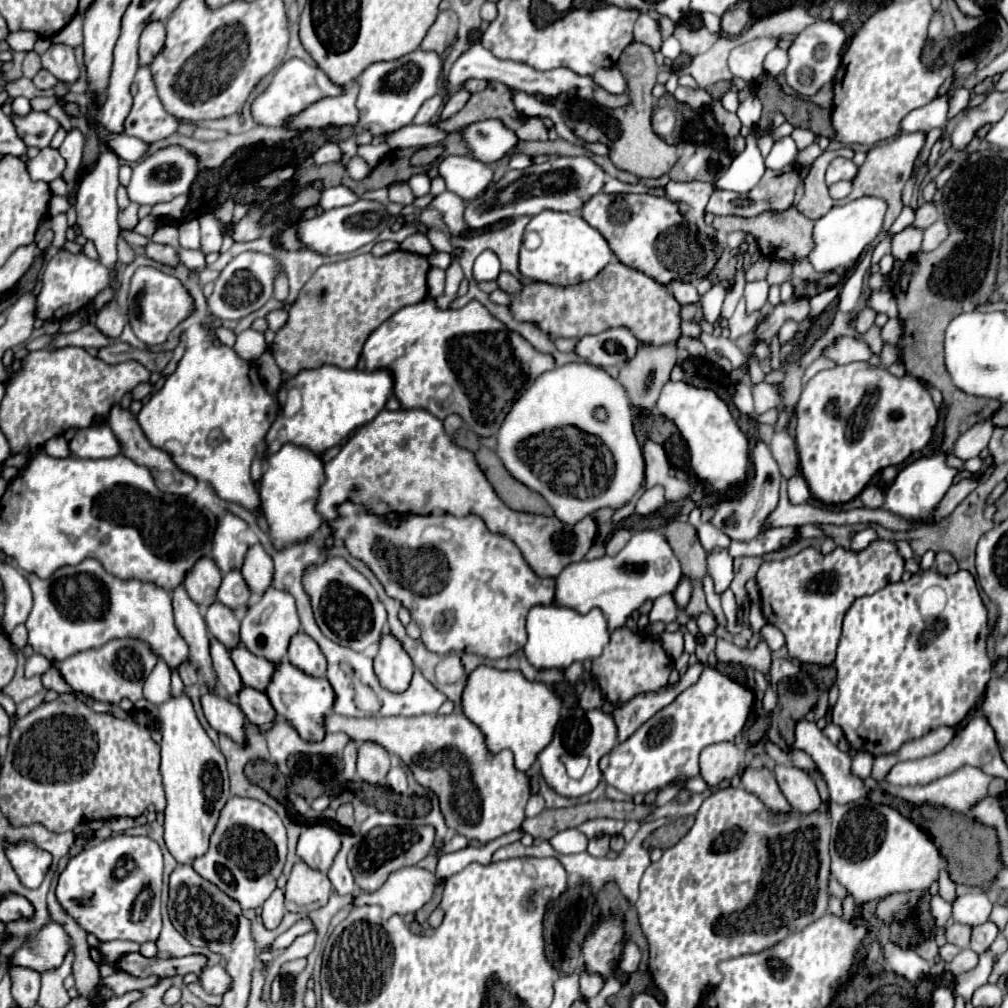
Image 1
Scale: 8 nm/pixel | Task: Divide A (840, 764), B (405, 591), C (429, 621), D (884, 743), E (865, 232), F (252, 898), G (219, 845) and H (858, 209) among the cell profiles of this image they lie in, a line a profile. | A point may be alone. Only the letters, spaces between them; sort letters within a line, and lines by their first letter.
A
B C
D
E H
F G

